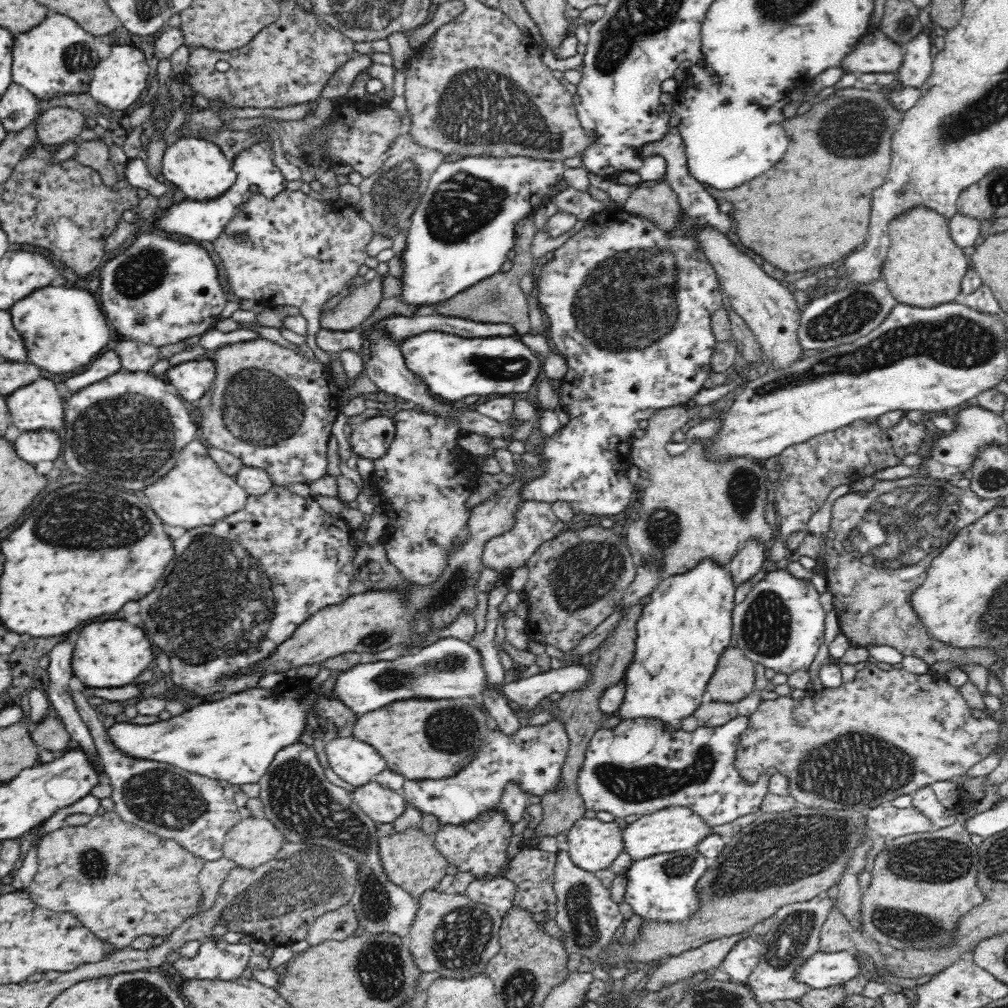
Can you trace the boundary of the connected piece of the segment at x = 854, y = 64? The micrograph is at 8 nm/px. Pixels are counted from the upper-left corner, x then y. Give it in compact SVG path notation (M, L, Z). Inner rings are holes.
M870 28L856 49L842 62L844 72L894 73L900 70L904 58L902 46L893 42L879 28Z

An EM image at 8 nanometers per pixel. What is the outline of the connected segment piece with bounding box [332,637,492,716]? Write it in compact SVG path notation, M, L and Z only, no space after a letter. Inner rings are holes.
M454 637L443 638L435 643L406 652L394 660L379 660L374 663L358 663L350 670L341 671L332 690L332 695L350 707L357 716L370 710L378 710L396 700L426 698L442 700L450 698L480 699L484 690L492 685L486 679L482 655L470 642Z

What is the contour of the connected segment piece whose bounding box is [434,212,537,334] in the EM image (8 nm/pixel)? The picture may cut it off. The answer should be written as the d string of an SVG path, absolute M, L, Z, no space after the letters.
M534 212L526 218L522 218L516 224L516 240L514 252L516 256L513 259L513 265L507 272L497 272L476 284L470 286L469 289L463 290L452 298L446 299L444 302L434 305L435 314L443 314L444 316L458 316L464 319L478 323L490 324L510 324L518 333L524 334L530 332L530 321L528 318L528 301L526 295L520 287L520 279L524 274L532 269L534 257L532 255L532 240L537 229L534 226Z

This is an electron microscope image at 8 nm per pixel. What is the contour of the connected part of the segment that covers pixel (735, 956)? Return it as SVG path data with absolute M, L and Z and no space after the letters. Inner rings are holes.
M753 936L747 937L727 953L720 967L732 981L746 984L760 962L761 948L761 942L756 942Z

